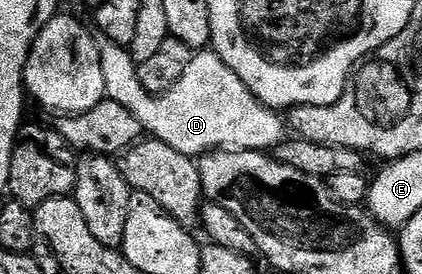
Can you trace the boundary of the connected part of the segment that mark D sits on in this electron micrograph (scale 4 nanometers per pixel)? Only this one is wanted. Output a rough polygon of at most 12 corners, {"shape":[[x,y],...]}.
{"shape":[[102,43],[106,97],[152,139],[200,158],[273,150],[282,117],[212,50],[160,95]]}

